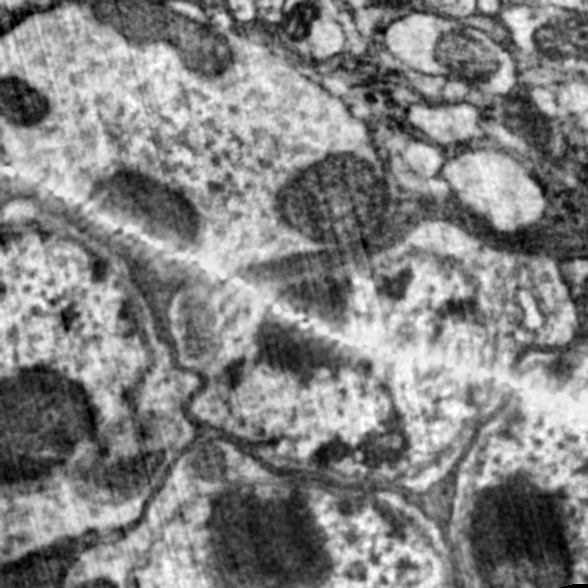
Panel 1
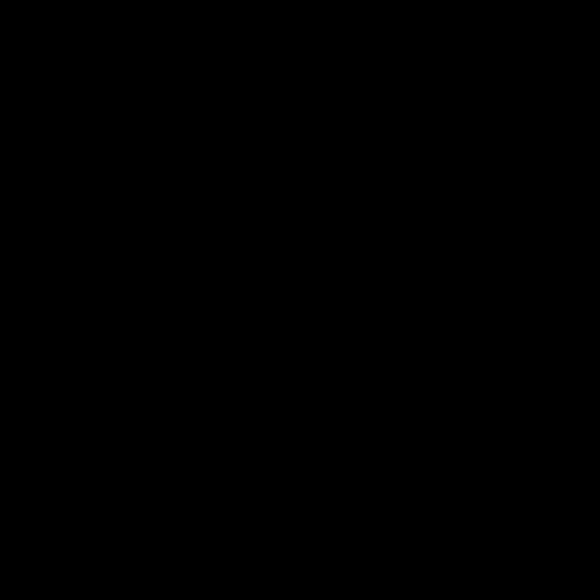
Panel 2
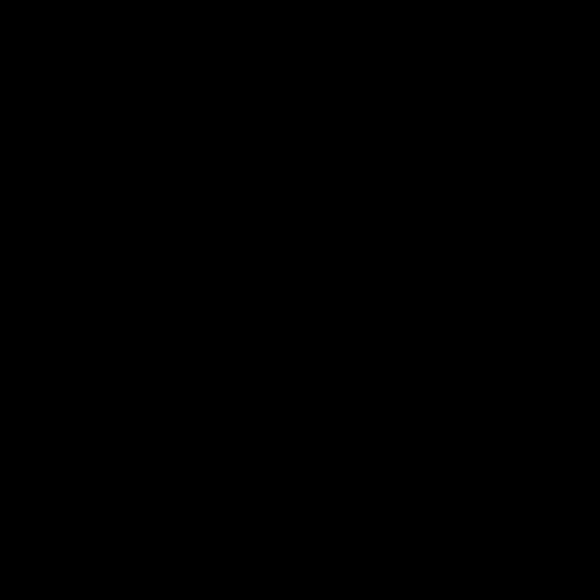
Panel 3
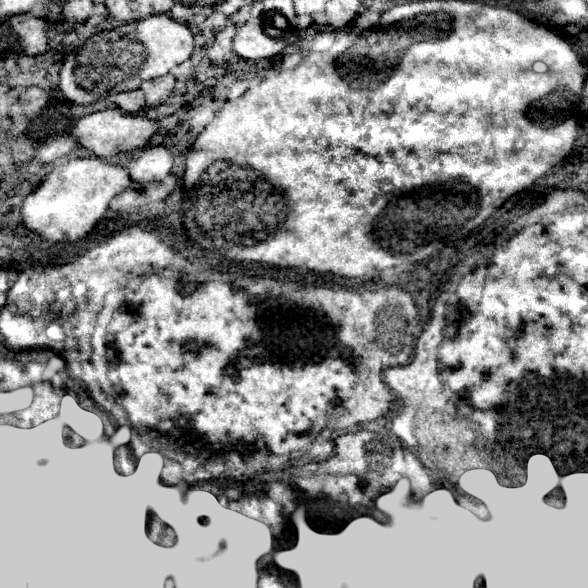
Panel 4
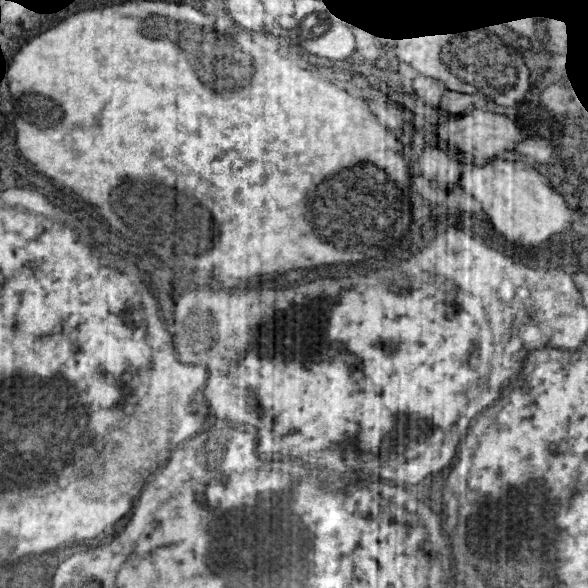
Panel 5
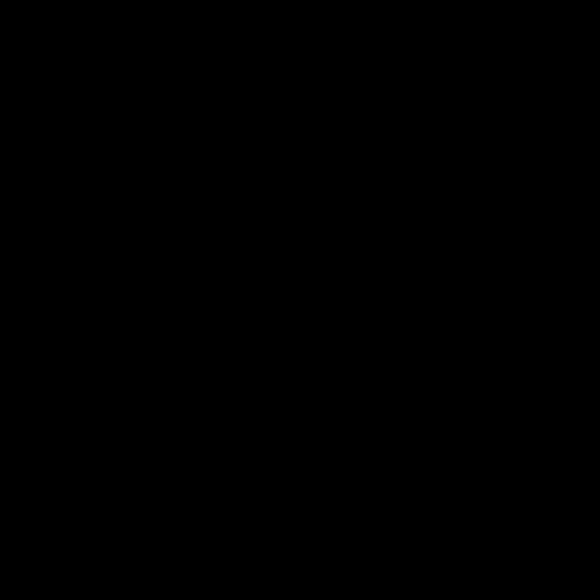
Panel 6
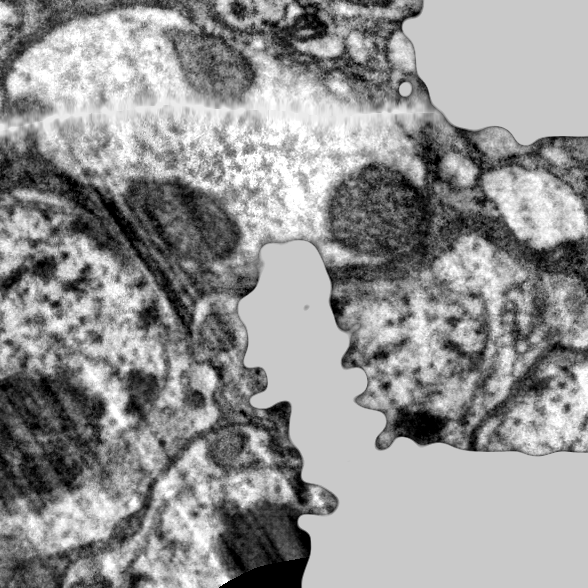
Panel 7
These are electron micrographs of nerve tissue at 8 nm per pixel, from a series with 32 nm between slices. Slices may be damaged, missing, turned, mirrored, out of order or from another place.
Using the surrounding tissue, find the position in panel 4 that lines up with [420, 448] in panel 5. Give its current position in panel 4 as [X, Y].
[167, 448]

